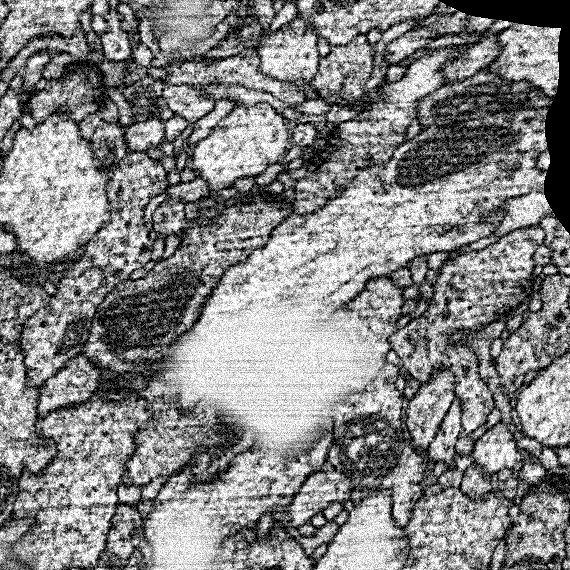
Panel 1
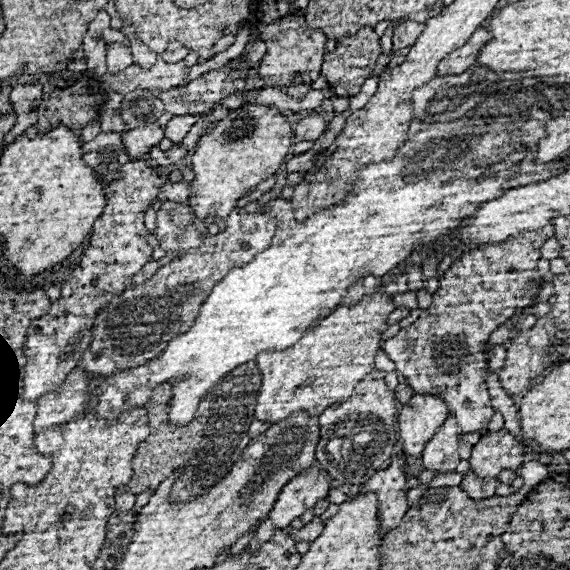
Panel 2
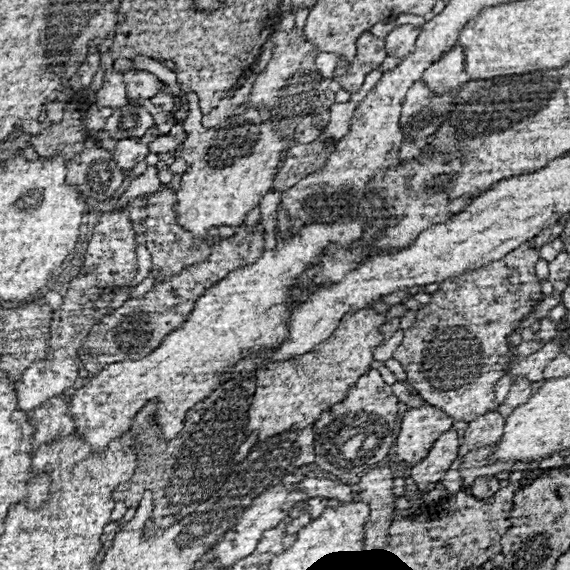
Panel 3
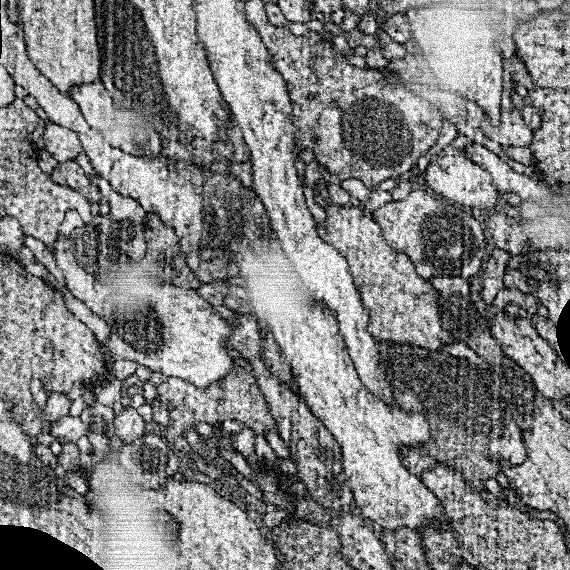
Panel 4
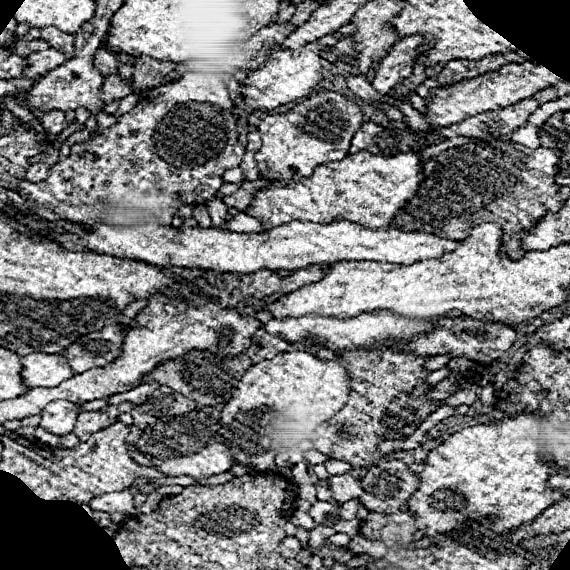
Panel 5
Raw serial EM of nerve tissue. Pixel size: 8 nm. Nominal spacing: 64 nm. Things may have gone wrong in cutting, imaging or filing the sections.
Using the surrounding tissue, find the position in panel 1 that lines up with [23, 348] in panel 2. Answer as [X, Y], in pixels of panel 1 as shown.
[20, 344]

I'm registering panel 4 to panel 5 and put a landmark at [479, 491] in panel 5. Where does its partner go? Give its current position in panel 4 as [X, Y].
[192, 552]

